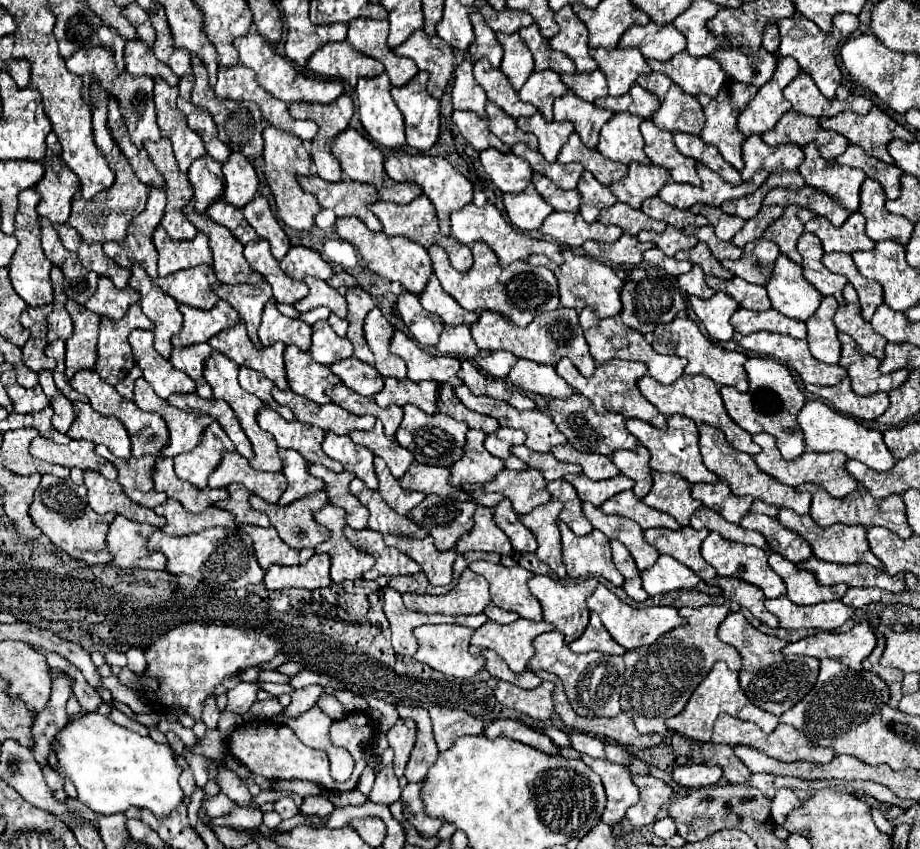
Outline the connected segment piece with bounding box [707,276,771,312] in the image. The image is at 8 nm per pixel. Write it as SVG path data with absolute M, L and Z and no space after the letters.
M707 276L707 284L715 292L723 290L723 292L731 294L741 308L749 308L749 310L757 310L757 312L771 308L771 302L769 302L765 286L749 284L749 282L741 280L741 278L723 280L723 278L713 278L713 276Z

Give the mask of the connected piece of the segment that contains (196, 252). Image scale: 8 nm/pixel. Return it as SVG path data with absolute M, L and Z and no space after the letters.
M157 226L153 232L153 246L159 254L159 276L167 276L183 268L195 268L199 264L211 264L213 258L203 232L197 232L193 240L171 240L163 226Z

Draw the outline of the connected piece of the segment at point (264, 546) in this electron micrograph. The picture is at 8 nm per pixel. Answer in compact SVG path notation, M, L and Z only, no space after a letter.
M241 526L241 530L245 530L251 540L253 540L253 548L255 548L255 556L257 562L263 570L267 570L271 564L285 564L285 566L297 566L297 564L305 564L315 550L311 548L301 548L295 550L291 546L287 546L275 532L273 526L269 528L259 528L259 526Z

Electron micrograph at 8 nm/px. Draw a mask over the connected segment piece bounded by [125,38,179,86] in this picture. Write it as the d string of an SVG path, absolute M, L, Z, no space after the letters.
M141 38L127 42L127 46L125 46L125 70L133 76L147 74L151 78L163 78L171 86L177 86L177 82L179 82L179 76L173 74L173 70L169 70L169 66L165 66L163 62L159 62L155 58L153 50L149 46L145 46L145 42L141 42Z

